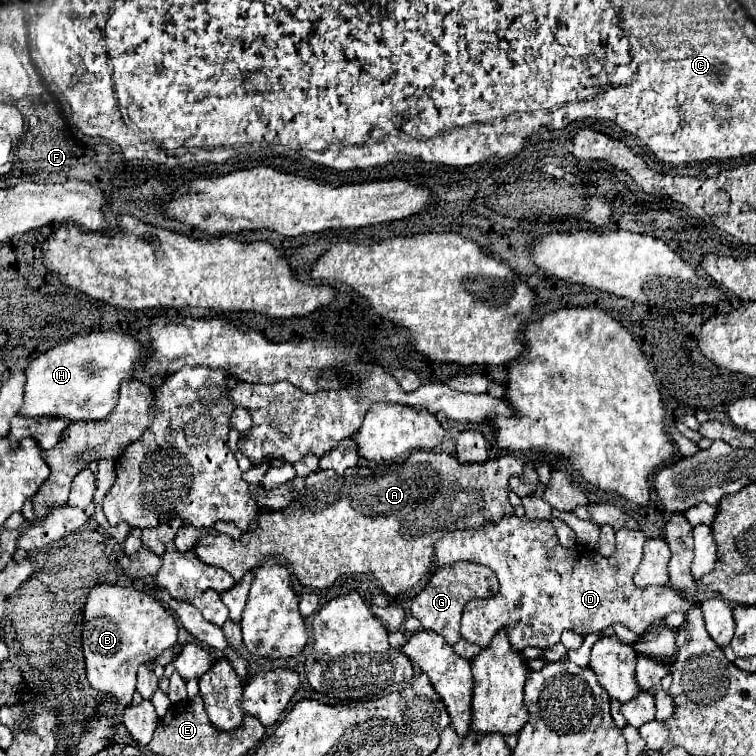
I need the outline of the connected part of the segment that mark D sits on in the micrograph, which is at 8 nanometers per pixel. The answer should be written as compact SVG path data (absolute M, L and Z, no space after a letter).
M505 515L497 525L489 525L483 529L461 529L461 531L457 529L443 535L435 543L435 555L437 555L437 567L453 565L457 561L471 561L491 567L499 577L501 589L495 597L469 601L465 605L463 625L461 625L463 639L485 649L491 637L495 635L495 631L503 627L507 631L513 649L523 651L525 647L541 647L541 649L553 647L555 643L559 643L561 633L567 629L579 635L589 635L589 633L599 633L613 623L621 623L633 633L641 635L651 623L663 619L665 615L691 609L691 601L675 593L671 587L647 587L647 589L635 587L633 575L641 563L643 545L645 545L645 537L641 531L619 529L617 551L613 557L605 559L595 549L589 547L581 547L581 545L575 545L571 549L561 547L551 521L533 521L527 517Z

